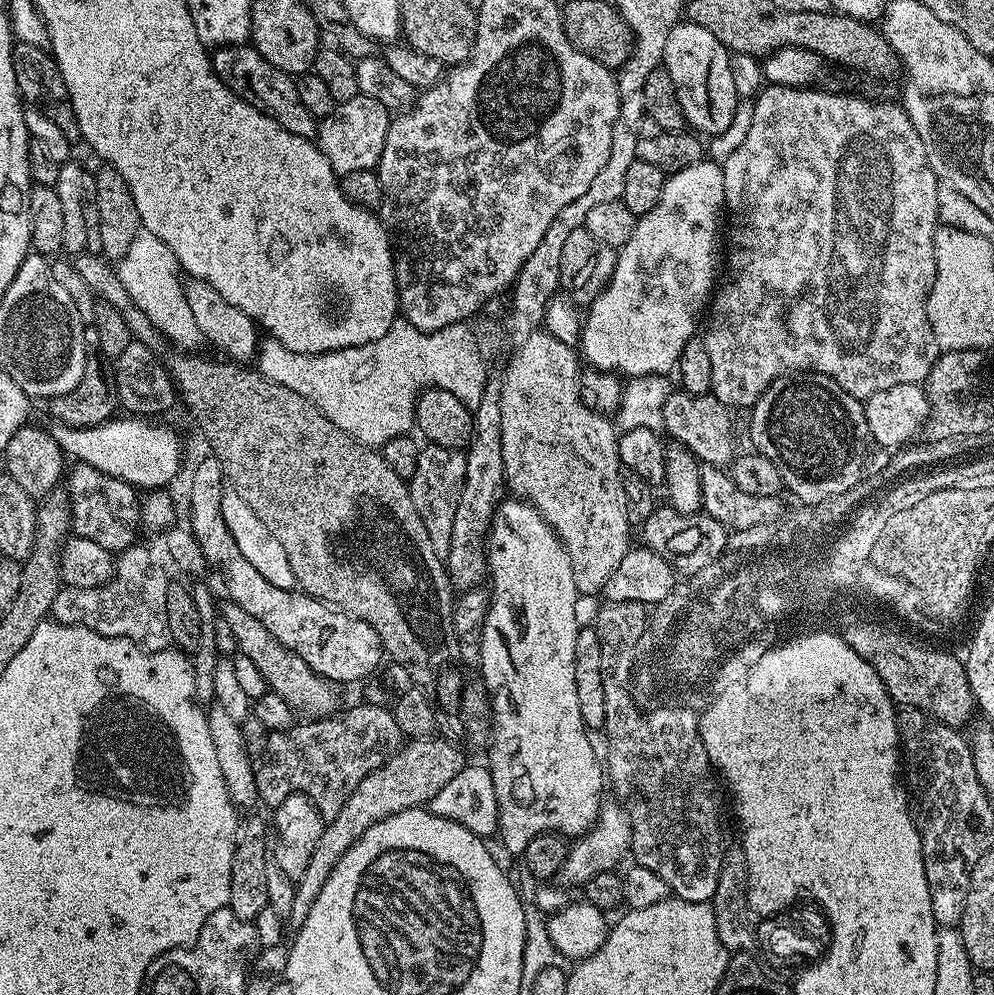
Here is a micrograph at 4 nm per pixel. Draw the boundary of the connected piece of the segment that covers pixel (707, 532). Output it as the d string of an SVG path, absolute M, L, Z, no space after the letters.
M671 506L653 507L650 518L646 518L642 525L642 532L644 532L643 547L666 558L666 562L681 577L711 569L715 560L728 552L729 529L725 528L722 522L715 521L700 510L694 513L680 513Z

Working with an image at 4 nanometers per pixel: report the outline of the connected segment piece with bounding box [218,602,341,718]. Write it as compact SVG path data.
M225 602L224 605L219 605L218 612L226 618L231 632L234 633L237 653L246 655L258 666L269 689L286 698L286 702L290 702L290 706L297 714L304 718L327 718L337 715L341 707L340 696L336 693L338 688L333 681L320 676L310 666L306 666L306 662L302 662L302 658L298 658L294 650L282 646L282 642L278 642L278 638L274 638L274 634L270 634L270 630L266 630L266 626L262 626L262 622L254 618L254 614L242 610L242 606Z

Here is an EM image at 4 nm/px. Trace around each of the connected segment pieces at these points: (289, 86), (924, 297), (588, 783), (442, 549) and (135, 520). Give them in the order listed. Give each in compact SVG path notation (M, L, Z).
M229 44L220 46L211 53L212 68L216 76L230 91L238 94L238 98L245 100L250 106L254 106L262 114L274 118L278 126L290 130L290 134L315 137L318 132L318 120L306 110L302 104L302 98L298 98L296 80L288 72L278 70L274 62L266 62L258 50L248 44Z
M773 84L765 87L755 97L752 109L754 118L742 146L738 146L738 150L734 150L734 154L730 154L730 158L722 162L726 240L732 245L729 248L727 245L722 283L715 289L714 299L710 304L712 317L708 320L708 329L702 332L714 373L711 395L716 396L718 402L722 402L730 410L748 410L778 377L794 372L817 372L834 378L834 382L838 382L842 390L861 402L878 394L878 390L890 390L890 386L923 385L936 357L941 353L928 317L928 299L936 277L934 234L940 224L940 184L934 170L930 170L930 162L926 162L926 146L922 146L922 138L918 138L918 130L914 130L910 118L899 103L875 104L864 96L847 96L844 92L819 92L816 86L791 88Z
M519 498L501 499L497 509L492 514L490 527L486 532L486 541L488 540L488 564L492 567L492 574L490 573L490 584L496 590L496 604L490 606L490 614L488 619L484 622L482 630L480 631L480 662L478 665L478 674L484 679L484 684L488 688L488 695L492 701L492 735L490 737L490 749L492 748L492 764L490 763L490 771L494 778L494 794L498 798L498 822L500 823L498 829L498 836L503 843L511 846L523 846L530 842L530 838L534 838L543 832L558 832L565 838L579 838L591 828L592 824L596 821L596 815L600 812L602 807L602 799L600 795L603 794L604 788L606 792L606 772L602 767L602 760L596 757L596 752L592 749L592 740L590 737L589 729L584 727L582 722L582 710L578 710L578 690L574 687L574 642L578 642L578 634L580 633L582 624L581 621L576 621L576 600L578 601L578 593L574 586L574 570L570 570L570 554L566 554L566 550L562 546L562 542L558 538L558 534L552 529L549 524L542 518L542 514L526 500Z
M425 443L418 456L418 467L414 470L411 480L407 481L410 498L414 498L414 506L418 506L418 510L424 515L426 534L430 534L434 550L442 558L452 551L454 513L458 511L458 502L462 498L467 462L467 455L459 448Z
M77 463L75 467L66 476L72 507L72 532L82 538L90 538L90 542L98 542L98 546L113 554L122 553L132 547L138 540L136 531L141 531L142 528L142 500L137 489L110 474L96 470L94 466Z

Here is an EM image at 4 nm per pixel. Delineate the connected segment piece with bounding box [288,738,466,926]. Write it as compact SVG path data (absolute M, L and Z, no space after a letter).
M425 738L422 740L412 740L405 743L399 752L394 753L385 764L378 770L374 770L362 780L360 785L350 794L350 798L338 810L334 819L327 821L324 825L322 838L318 838L318 846L314 854L310 856L310 863L299 880L295 881L296 893L294 894L294 908L288 916L288 920L293 925L299 926L304 923L306 914L312 904L318 898L320 891L326 886L326 880L338 866L338 862L378 822L398 814L402 810L411 808L423 808L466 766L466 759L459 743L448 738Z

